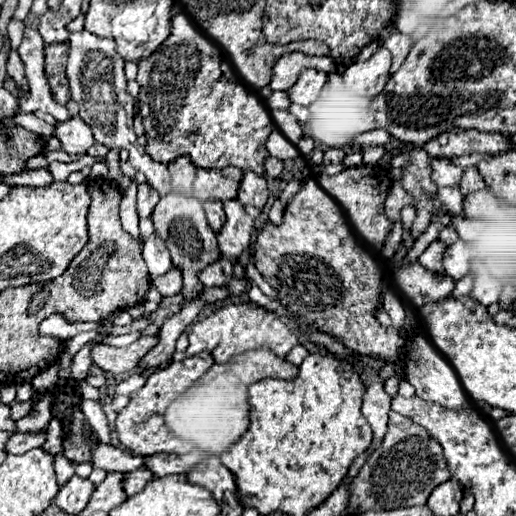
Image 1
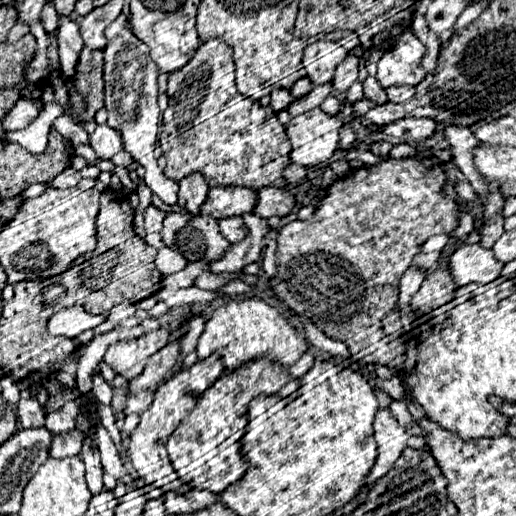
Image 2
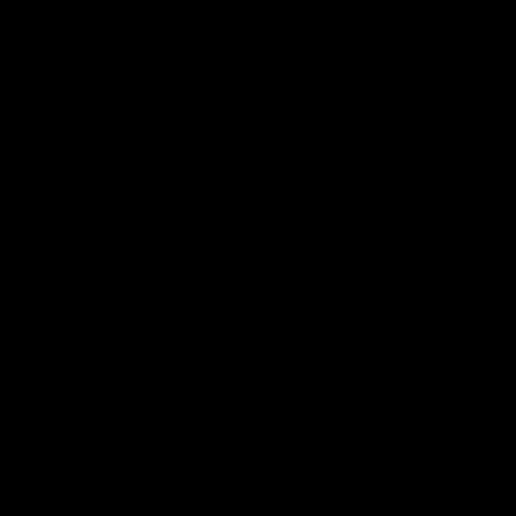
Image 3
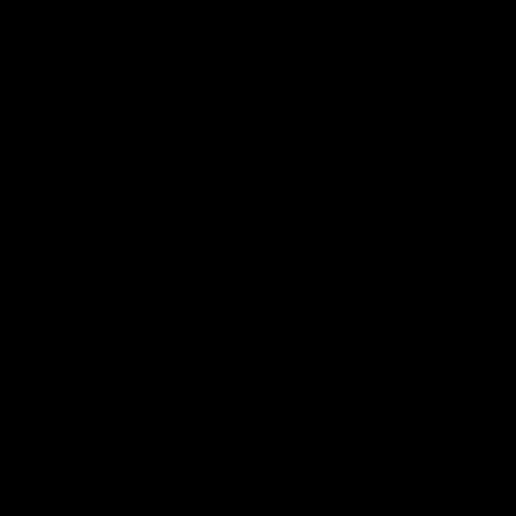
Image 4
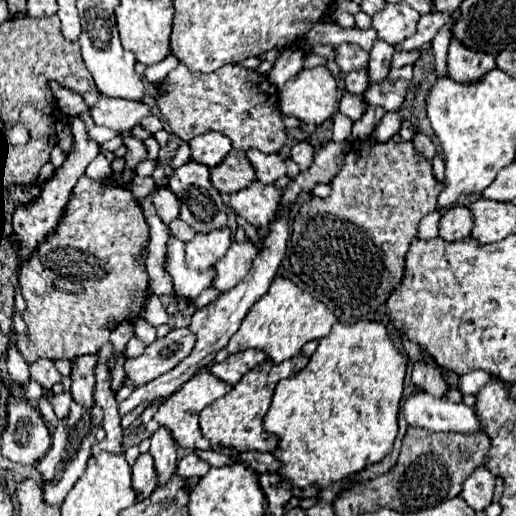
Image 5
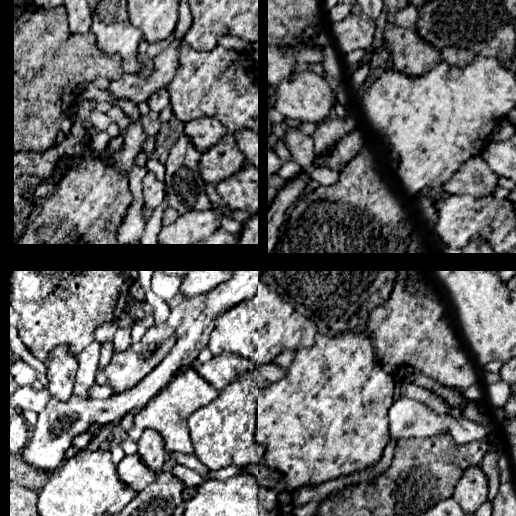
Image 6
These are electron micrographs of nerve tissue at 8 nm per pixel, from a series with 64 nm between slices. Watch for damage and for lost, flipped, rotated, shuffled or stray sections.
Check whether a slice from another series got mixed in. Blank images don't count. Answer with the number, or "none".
none

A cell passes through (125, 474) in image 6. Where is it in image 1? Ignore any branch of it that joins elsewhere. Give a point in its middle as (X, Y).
(74, 496)

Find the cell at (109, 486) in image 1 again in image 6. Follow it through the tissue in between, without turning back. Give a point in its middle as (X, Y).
(152, 448)

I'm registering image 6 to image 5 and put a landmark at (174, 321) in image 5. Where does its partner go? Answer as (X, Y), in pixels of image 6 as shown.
(153, 317)

